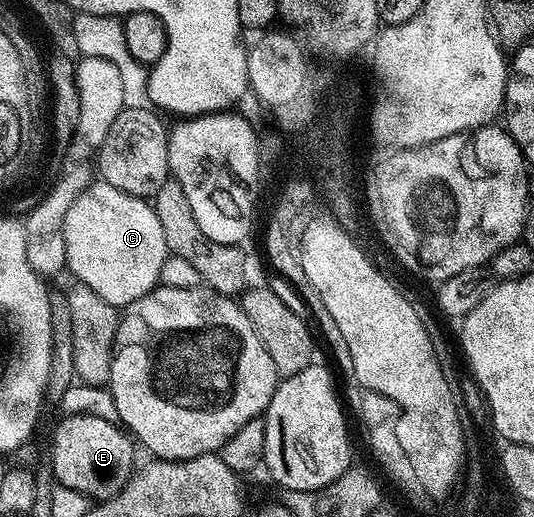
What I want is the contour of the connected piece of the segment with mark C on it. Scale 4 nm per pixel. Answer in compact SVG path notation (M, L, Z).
M106 183L88 184L79 193L67 211L63 234L65 235L65 255L67 269L76 278L78 284L88 285L105 303L116 307L126 307L141 299L146 293L159 285L161 263L168 257L165 231L161 231L161 219L157 219L154 204L144 198L125 195L125 191L117 191L117 187Z

